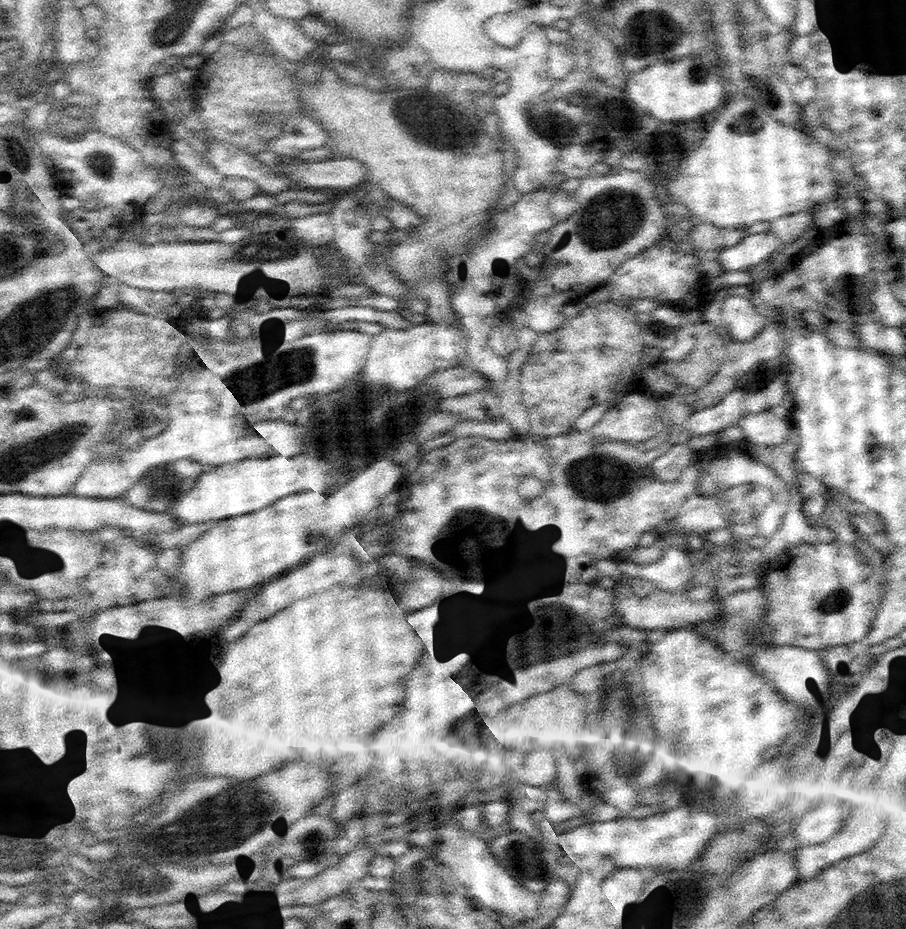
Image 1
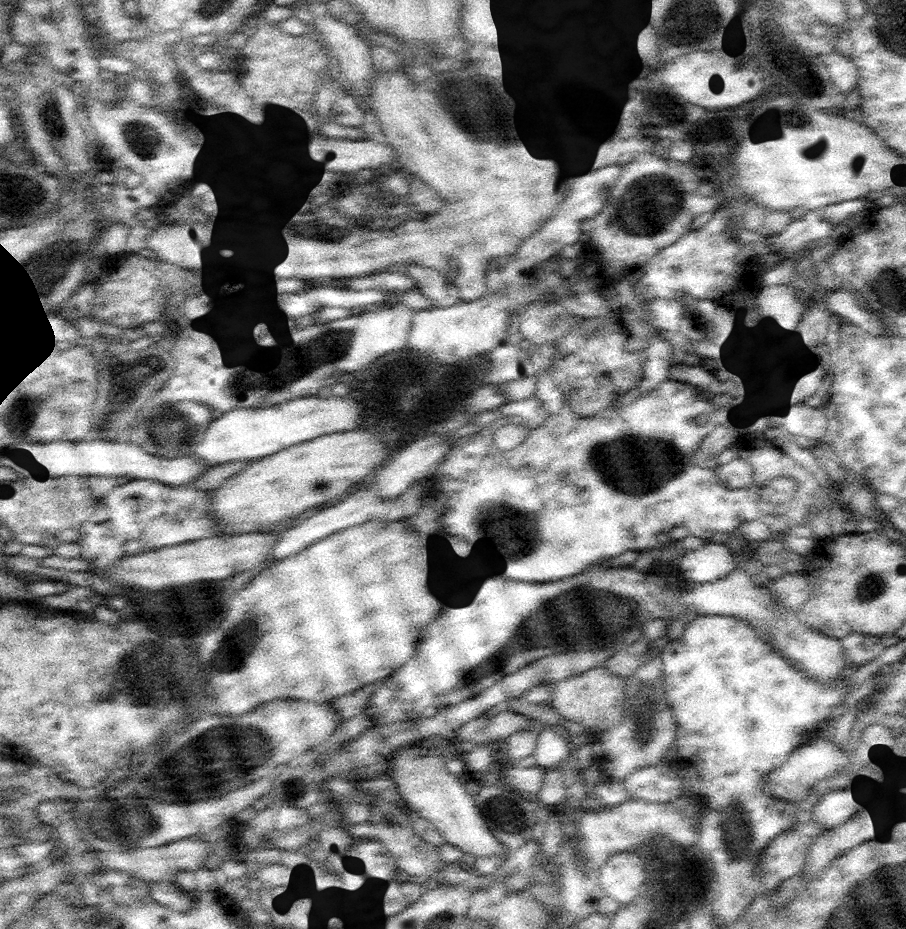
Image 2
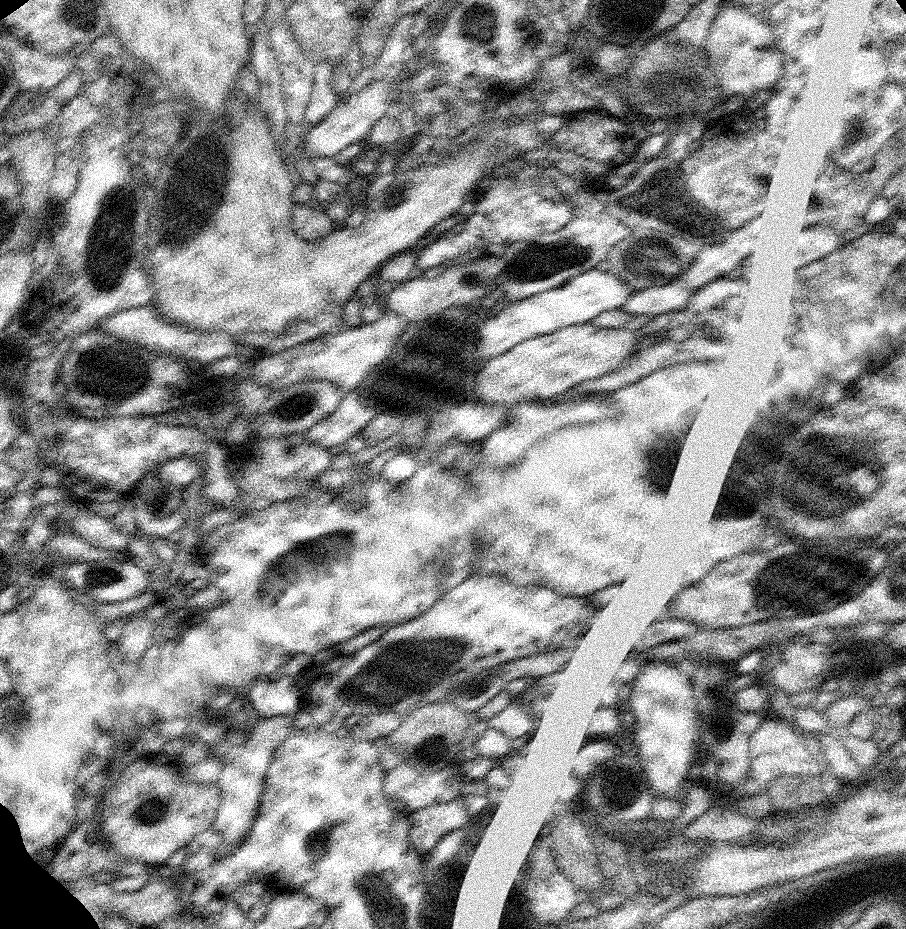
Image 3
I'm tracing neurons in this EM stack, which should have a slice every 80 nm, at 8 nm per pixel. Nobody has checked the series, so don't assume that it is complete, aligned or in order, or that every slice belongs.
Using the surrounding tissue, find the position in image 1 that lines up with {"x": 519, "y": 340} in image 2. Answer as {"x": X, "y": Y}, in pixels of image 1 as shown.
{"x": 484, "y": 356}

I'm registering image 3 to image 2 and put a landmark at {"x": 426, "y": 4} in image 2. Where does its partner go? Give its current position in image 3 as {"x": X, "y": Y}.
{"x": 187, "y": 44}

